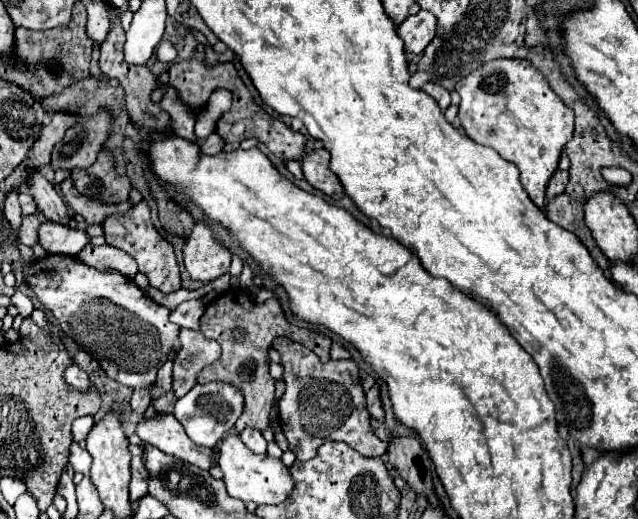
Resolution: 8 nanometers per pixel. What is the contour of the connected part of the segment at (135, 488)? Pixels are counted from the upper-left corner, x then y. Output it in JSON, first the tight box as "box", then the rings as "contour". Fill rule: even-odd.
{"box":[129,445,147,501],"contour":[[[129,445],[129,451],[133,455],[129,495],[131,501],[139,501],[143,495],[147,495],[147,467],[143,465],[143,445]]]}

